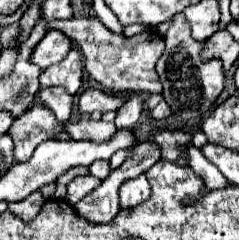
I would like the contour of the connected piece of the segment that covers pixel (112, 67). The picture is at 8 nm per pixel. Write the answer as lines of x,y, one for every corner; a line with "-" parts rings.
54,19
48,23
48,27
62,31
64,35
68,35
70,41
74,41
80,47
85,59
85,70
104,89
112,93
160,93
162,91
162,83
156,73
156,63
164,53
164,39
156,31
148,29
140,35
124,37
106,29
98,19
94,19
94,25
86,25
86,19

